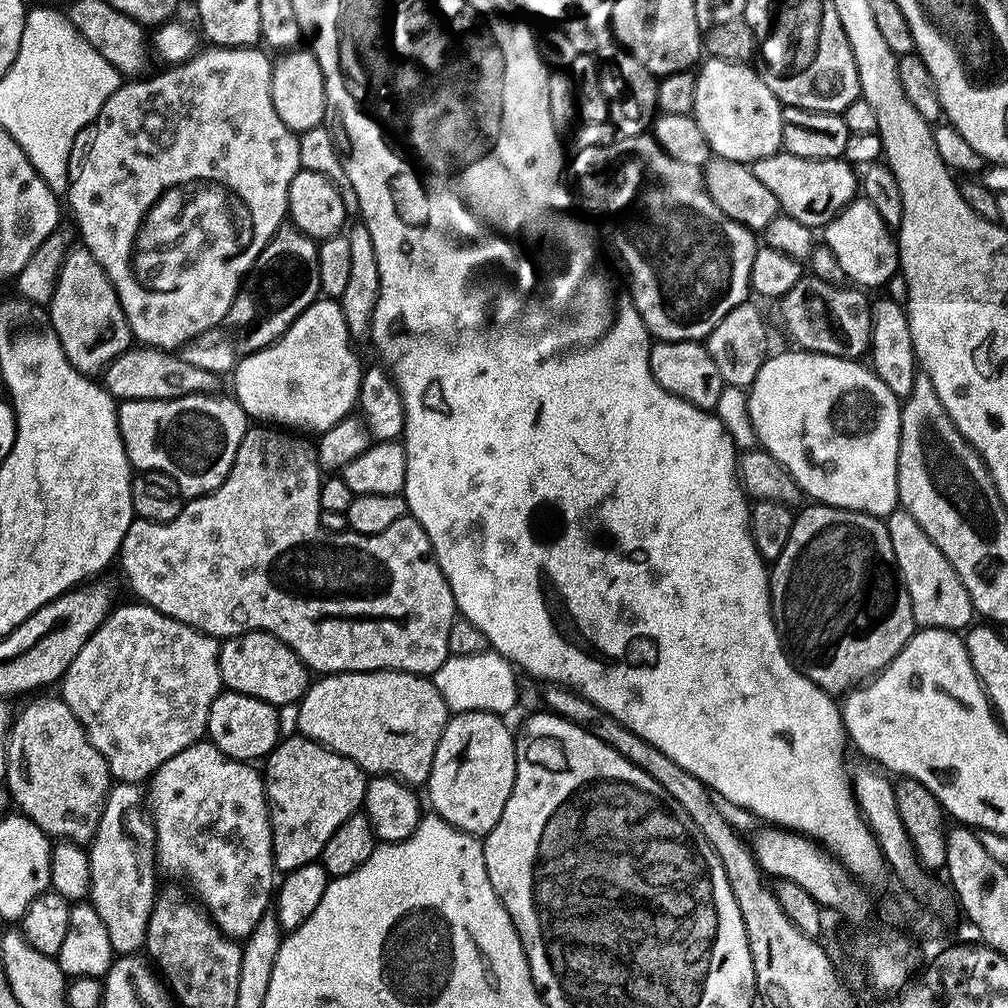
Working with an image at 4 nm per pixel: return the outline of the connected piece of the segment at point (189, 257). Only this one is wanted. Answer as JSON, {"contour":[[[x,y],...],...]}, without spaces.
{"contour":[[[208,46],[203,50],[197,51],[188,57],[187,60],[175,65],[165,67],[165,72],[160,72],[157,76],[152,76],[149,80],[140,80],[144,78],[132,78],[127,82],[121,83],[119,88],[114,90],[114,94],[110,94],[110,98],[106,98],[106,102],[102,106],[102,110],[96,115],[94,121],[94,129],[96,133],[92,136],[92,145],[88,148],[88,153],[84,156],[84,165],[80,168],[80,173],[71,177],[66,193],[68,199],[68,208],[72,211],[72,216],[76,219],[76,228],[80,231],[83,247],[90,250],[90,254],[94,254],[94,258],[98,258],[98,262],[104,267],[104,273],[110,278],[110,282],[114,286],[114,290],[118,294],[118,298],[122,302],[122,310],[126,314],[129,326],[132,327],[132,335],[141,345],[150,348],[163,348],[165,350],[180,350],[185,344],[196,339],[197,336],[203,334],[206,330],[223,325],[228,319],[228,311],[234,302],[236,293],[240,291],[246,277],[251,273],[254,262],[258,258],[258,254],[262,254],[262,250],[272,240],[278,229],[285,223],[288,215],[288,191],[290,190],[290,182],[294,182],[294,174],[300,171],[299,160],[299,142],[300,137],[297,133],[292,132],[286,126],[286,122],[282,122],[282,118],[278,118],[278,110],[274,110],[274,102],[270,94],[270,86],[272,85],[272,66],[273,61],[268,60],[269,53],[261,50],[259,47],[251,48],[221,48],[219,46]]]}

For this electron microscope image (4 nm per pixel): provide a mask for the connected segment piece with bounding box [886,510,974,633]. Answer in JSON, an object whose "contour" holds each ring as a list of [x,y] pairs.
{"contour":[[[894,511],[886,518],[886,523],[890,546],[894,546],[896,571],[910,594],[910,606],[914,610],[917,625],[921,629],[945,628],[954,633],[967,629],[973,623],[972,599],[966,586],[962,586],[962,578],[954,570],[954,566],[950,566],[942,550],[938,550],[938,546],[930,542],[926,530],[922,530],[922,526],[918,526],[918,522],[914,522],[908,512]]]}

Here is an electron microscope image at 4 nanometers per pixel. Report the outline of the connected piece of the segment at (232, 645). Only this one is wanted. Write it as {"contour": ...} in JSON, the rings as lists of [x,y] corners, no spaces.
{"contour":[[[246,632],[243,636],[227,637],[220,644],[216,668],[220,672],[220,683],[227,691],[241,692],[277,706],[295,705],[306,694],[310,683],[310,669],[290,646],[269,632]]]}

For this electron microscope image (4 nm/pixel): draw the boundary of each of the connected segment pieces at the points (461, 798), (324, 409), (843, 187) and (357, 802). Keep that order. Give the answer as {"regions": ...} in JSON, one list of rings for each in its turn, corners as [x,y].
{"regions":[[[[490,712],[455,713],[444,728],[442,738],[438,742],[438,750],[434,750],[434,766],[428,775],[426,791],[428,791],[428,800],[432,803],[431,811],[435,813],[435,815],[441,816],[447,824],[453,824],[453,826],[459,828],[461,832],[469,832],[471,836],[477,838],[487,836],[490,830],[494,830],[494,826],[498,826],[498,818],[502,818],[502,810],[506,810],[506,802],[514,790],[514,778],[516,777],[516,736],[503,722],[504,720],[501,719],[499,715]]],[[[317,298],[286,329],[280,339],[259,352],[248,352],[239,357],[230,376],[234,399],[242,406],[244,413],[256,422],[267,422],[272,426],[283,426],[288,430],[303,430],[313,434],[330,430],[330,426],[342,422],[342,418],[353,415],[360,398],[364,368],[352,343],[354,337],[348,331],[348,323],[339,303],[332,298]]],[[[783,150],[751,165],[754,178],[778,198],[783,215],[798,218],[813,230],[823,229],[845,206],[858,196],[858,172],[847,160],[811,160],[798,158]]],[[[299,734],[287,736],[268,753],[262,764],[268,816],[272,820],[272,861],[280,874],[298,870],[300,866],[306,866],[312,861],[319,861],[326,842],[330,842],[330,834],[334,834],[334,830],[338,830],[338,826],[342,826],[346,818],[361,811],[369,781],[369,777],[354,761],[330,750],[325,744]]]]}

